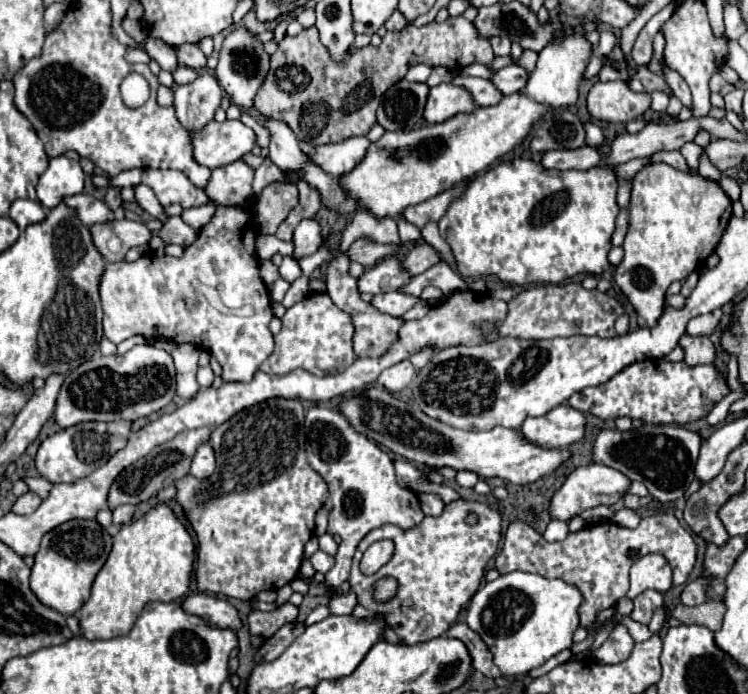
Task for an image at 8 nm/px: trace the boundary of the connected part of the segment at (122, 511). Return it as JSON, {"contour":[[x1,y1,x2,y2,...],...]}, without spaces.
{"contour":[[119,505,117,509,113,509,113,523,117,525,131,523,133,513,135,513,135,505]]}

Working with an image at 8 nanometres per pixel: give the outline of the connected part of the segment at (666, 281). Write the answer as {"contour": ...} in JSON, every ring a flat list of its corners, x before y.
{"contour":[[667,163,645,165,631,185,625,257,615,269,615,283,633,303,639,325,651,327,663,313,667,287,677,279,687,279,715,251,731,217,731,199,717,181,677,171]]}

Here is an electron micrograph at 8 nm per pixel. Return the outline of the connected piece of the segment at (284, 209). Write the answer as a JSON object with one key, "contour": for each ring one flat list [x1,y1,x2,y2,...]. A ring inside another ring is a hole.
{"contour":[[279,183,263,189,257,201,259,231,265,235,273,235,295,205,297,205,297,187]]}

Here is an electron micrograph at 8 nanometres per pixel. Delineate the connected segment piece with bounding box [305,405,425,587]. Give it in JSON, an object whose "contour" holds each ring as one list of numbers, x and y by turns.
{"contour":[[313,405,305,417,305,431,305,451,309,465,329,485,329,499,325,501,325,509,329,511,329,533,343,539,335,555,335,567,325,575,325,583,337,587,349,579,353,553,359,541,369,531,387,523,409,531,423,521,425,513,421,511,417,495,397,483,393,459,385,451,381,451,377,443,369,441,361,433,355,433,341,413,321,405]]}

